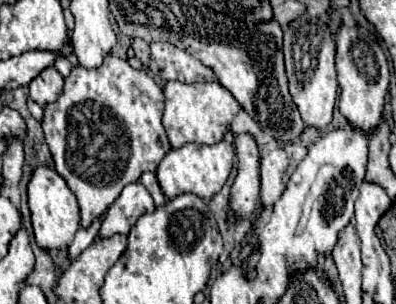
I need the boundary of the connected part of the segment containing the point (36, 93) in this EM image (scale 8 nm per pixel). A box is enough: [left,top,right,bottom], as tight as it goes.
[29,69,63,105]

